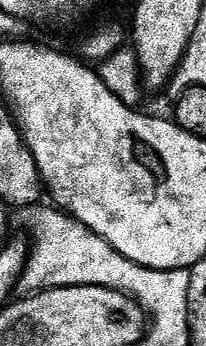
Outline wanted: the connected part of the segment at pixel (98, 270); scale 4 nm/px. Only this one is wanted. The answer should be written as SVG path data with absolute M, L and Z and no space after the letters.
M56 208L45 209L33 221L31 252L20 278L20 288L32 295L47 289L62 289L68 285L104 285L131 297L151 318L159 321L165 317L154 317L163 307L183 307L189 286L188 269L148 269L120 257L99 235L73 220L68 213Z

